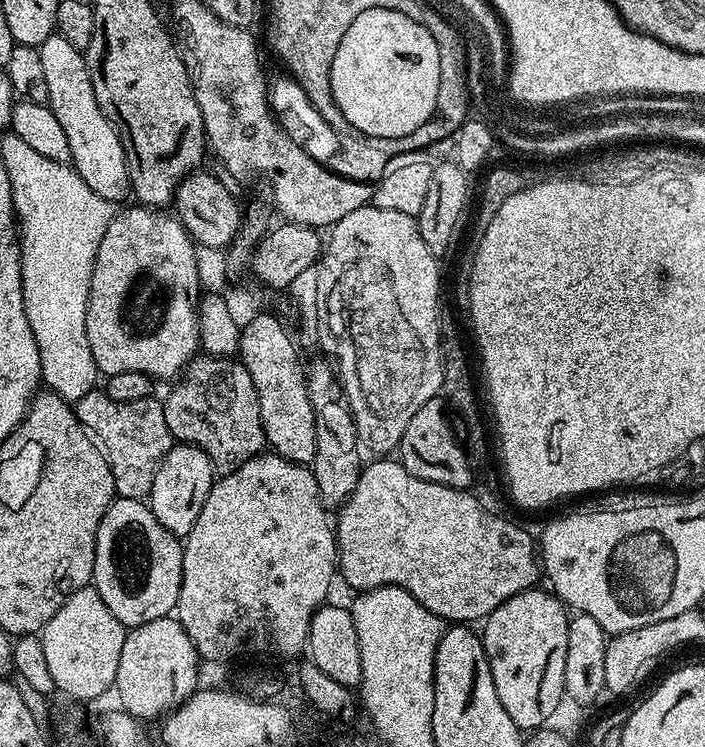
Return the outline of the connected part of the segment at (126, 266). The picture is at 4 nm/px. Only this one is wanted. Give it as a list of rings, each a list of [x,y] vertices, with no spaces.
[[[135,207],[117,211],[106,234],[102,234],[102,246],[98,246],[90,278],[86,338],[90,341],[90,354],[94,354],[97,373],[110,377],[134,370],[157,381],[171,381],[179,377],[199,349],[196,347],[200,344],[202,320],[198,315],[198,301],[202,287],[200,268],[196,265],[198,248],[175,215],[163,216],[163,211],[154,208]]]

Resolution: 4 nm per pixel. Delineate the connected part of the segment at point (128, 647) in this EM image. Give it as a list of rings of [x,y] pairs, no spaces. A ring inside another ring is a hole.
[[[163,616],[131,629],[124,638],[113,684],[121,709],[141,722],[159,719],[198,690],[200,659],[185,628],[175,617]]]

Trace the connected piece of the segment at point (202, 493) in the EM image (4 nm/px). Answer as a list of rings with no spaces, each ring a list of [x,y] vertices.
[[[173,443],[154,474],[154,486],[150,497],[154,518],[158,518],[158,522],[162,522],[166,530],[186,538],[202,510],[202,502],[206,502],[210,494],[213,483],[214,469],[210,457],[193,444]]]

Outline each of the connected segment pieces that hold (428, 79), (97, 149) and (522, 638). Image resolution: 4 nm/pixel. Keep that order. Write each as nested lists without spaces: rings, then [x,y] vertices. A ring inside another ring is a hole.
[[[371,8],[346,30],[334,54],[330,86],[338,110],[364,135],[398,138],[418,130],[436,113],[439,82],[439,39],[415,15]]]
[[[58,34],[46,38],[46,42],[38,47],[42,54],[42,70],[46,74],[47,105],[62,125],[66,142],[70,142],[71,167],[75,168],[82,182],[86,182],[86,186],[98,194],[98,198],[106,198],[117,206],[123,205],[123,200],[129,199],[132,190],[126,154],[114,126],[106,114],[102,114],[94,98],[94,86],[90,82],[85,53],[70,46],[70,42]]]
[[[533,586],[514,594],[514,598],[506,598],[506,602],[502,602],[502,606],[498,606],[498,610],[491,612],[483,621],[484,653],[490,662],[490,674],[494,678],[498,702],[502,702],[506,714],[510,714],[510,718],[514,718],[514,722],[522,730],[543,729],[554,706],[565,696],[566,634],[569,619],[570,612],[564,601],[559,600],[551,591],[543,592],[540,586]]]

